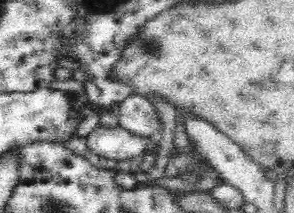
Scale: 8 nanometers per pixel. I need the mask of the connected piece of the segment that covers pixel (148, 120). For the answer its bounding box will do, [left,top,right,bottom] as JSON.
[118,93,164,137]

